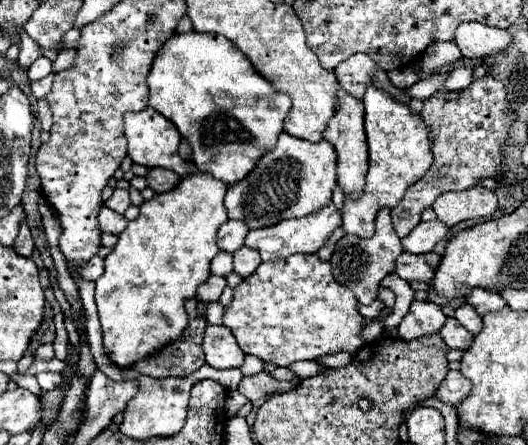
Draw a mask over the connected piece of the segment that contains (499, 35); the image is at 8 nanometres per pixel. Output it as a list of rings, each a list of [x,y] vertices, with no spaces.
[[[466,22],[456,28],[456,38],[462,56],[466,58],[486,58],[490,54],[496,54],[504,50],[512,38],[506,30],[490,28],[488,24],[478,22]]]

